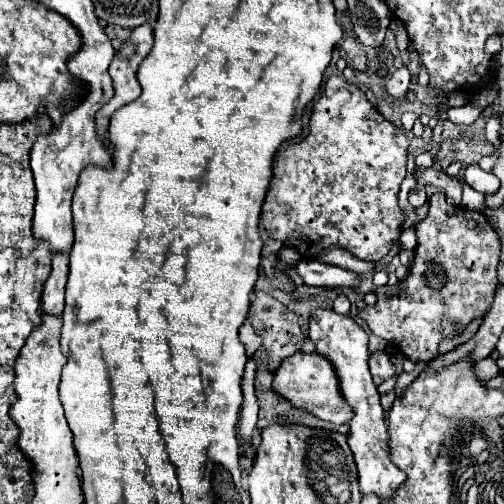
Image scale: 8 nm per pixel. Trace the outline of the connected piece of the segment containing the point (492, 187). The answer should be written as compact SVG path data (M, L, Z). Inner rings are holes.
M472 164L464 170L464 182L482 194L492 194L500 188L500 180L494 174L484 172L478 164Z

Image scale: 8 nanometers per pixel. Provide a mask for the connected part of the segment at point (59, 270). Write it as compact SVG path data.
M68 254L52 258L52 272L42 292L42 312L50 316L62 316L64 288L68 280Z

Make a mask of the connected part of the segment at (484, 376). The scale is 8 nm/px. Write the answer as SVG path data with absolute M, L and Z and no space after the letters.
M484 358L484 360L480 360L480 362L474 362L472 370L474 370L476 378L482 380L482 382L488 380L488 378L492 378L492 376L496 376L496 372L500 372L498 366L496 366L496 362L494 362L492 358Z

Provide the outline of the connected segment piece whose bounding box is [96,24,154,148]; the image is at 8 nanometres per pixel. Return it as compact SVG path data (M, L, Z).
M142 24L142 26L138 26L138 28L132 30L132 36L120 46L120 52L114 56L114 60L112 60L112 64L110 64L110 76L112 76L112 80L114 80L114 96L112 96L112 100L96 114L96 134L98 134L98 138L100 138L108 148L112 148L112 142L110 142L110 138L108 138L110 116L112 116L118 108L122 108L124 104L136 100L136 98L142 94L140 82L138 82L138 78L136 78L136 72L138 72L140 62L142 62L142 60L148 56L148 52L152 50L152 44L154 44L152 26L150 26L150 24Z

